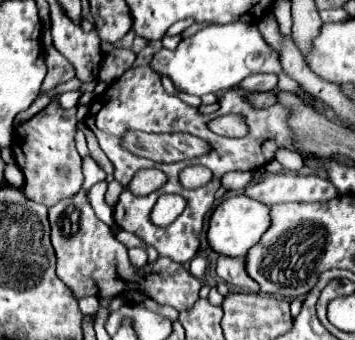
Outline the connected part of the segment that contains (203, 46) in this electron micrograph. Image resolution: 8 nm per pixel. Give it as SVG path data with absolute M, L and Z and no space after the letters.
M235 22L235 24L223 24L223 26L205 26L201 28L195 36L191 38L185 38L179 42L177 50L161 50L155 54L153 62L151 62L151 68L155 68L155 72L159 72L161 76L169 76L173 80L173 84L187 92L187 94L193 94L193 96L203 96L203 94L209 94L209 92L225 92L227 88L233 88L237 86L243 78L251 76L251 74L257 74L257 72L275 72L278 76L278 89L283 91L289 91L300 98L313 99L315 98L306 93L301 85L290 78L279 66L279 56L277 52L263 40L261 32L257 30L255 24L245 24L245 22Z

